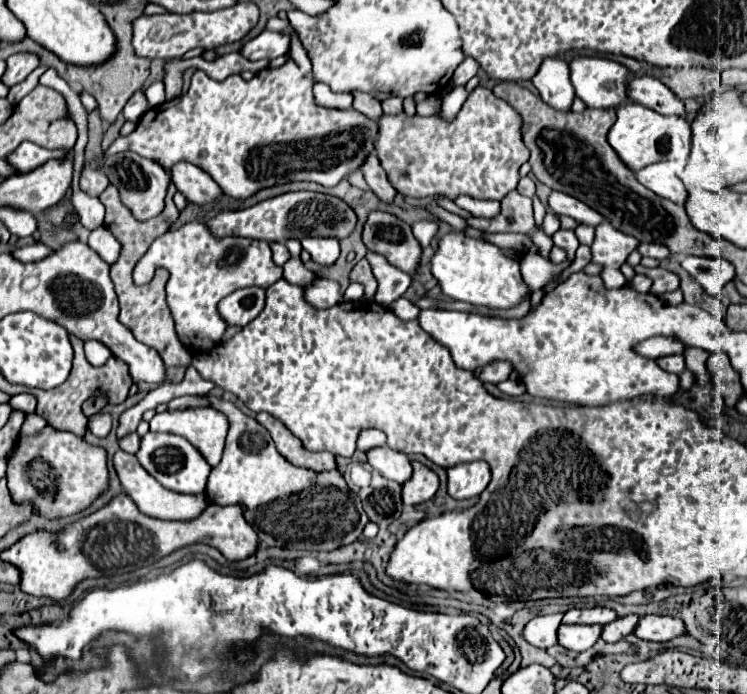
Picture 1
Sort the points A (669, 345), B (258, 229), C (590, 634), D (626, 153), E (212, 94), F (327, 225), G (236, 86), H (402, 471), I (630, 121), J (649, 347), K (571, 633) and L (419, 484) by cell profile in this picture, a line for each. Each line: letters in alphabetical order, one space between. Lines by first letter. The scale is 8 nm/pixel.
A J
B F
C K
D I
E G
H
L

